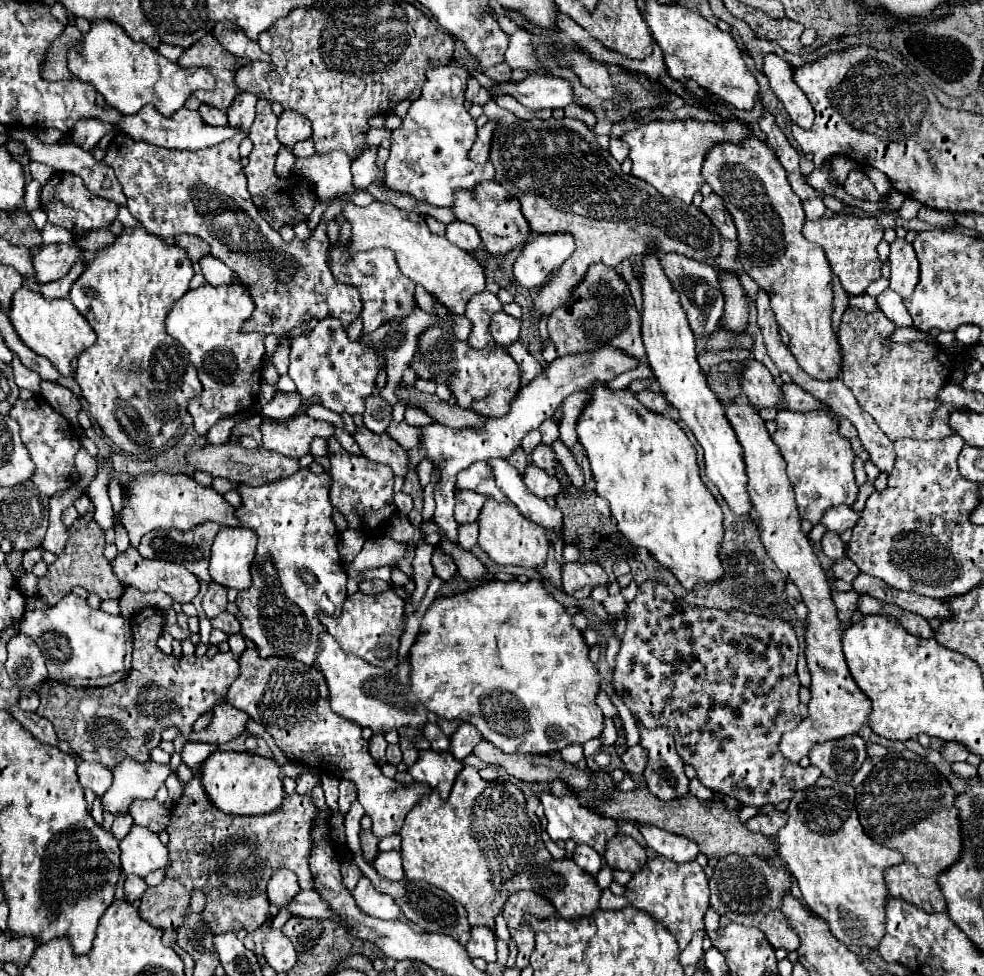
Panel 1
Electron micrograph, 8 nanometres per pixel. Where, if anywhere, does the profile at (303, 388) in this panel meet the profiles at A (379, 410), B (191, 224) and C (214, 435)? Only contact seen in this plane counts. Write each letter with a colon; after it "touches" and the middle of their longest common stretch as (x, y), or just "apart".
A: touches (365, 401)
B: touches (334, 318)
C: apart

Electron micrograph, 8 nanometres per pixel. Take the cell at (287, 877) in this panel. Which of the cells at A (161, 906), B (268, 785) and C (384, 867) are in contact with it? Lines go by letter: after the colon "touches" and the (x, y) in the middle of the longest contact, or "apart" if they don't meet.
A: touches (273, 873)
B: apart
C: apart

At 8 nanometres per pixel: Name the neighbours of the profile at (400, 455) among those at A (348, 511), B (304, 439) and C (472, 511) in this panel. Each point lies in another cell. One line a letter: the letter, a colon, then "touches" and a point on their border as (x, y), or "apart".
A: touches (378, 462)
B: apart
C: apart

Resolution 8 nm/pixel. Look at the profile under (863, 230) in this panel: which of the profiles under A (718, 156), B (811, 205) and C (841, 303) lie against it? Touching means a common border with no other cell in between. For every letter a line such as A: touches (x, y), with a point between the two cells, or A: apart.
A: touches (818, 245)
B: touches (815, 219)
C: touches (841, 283)

